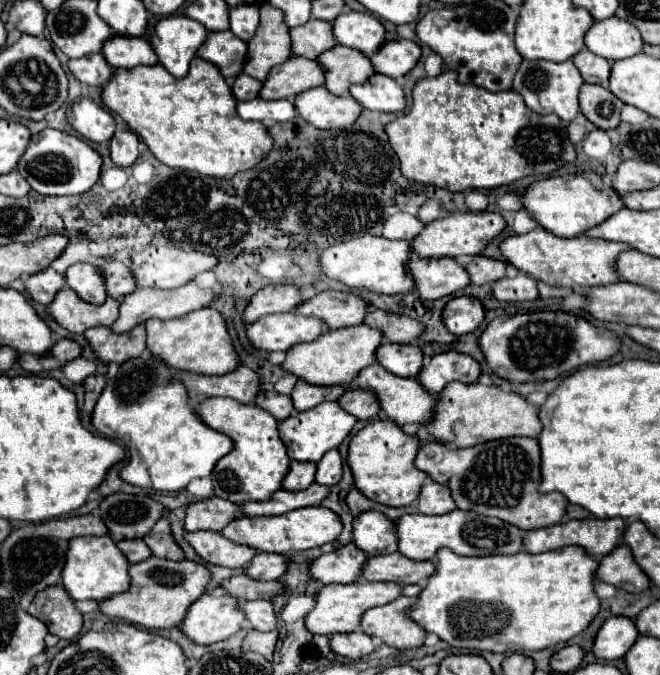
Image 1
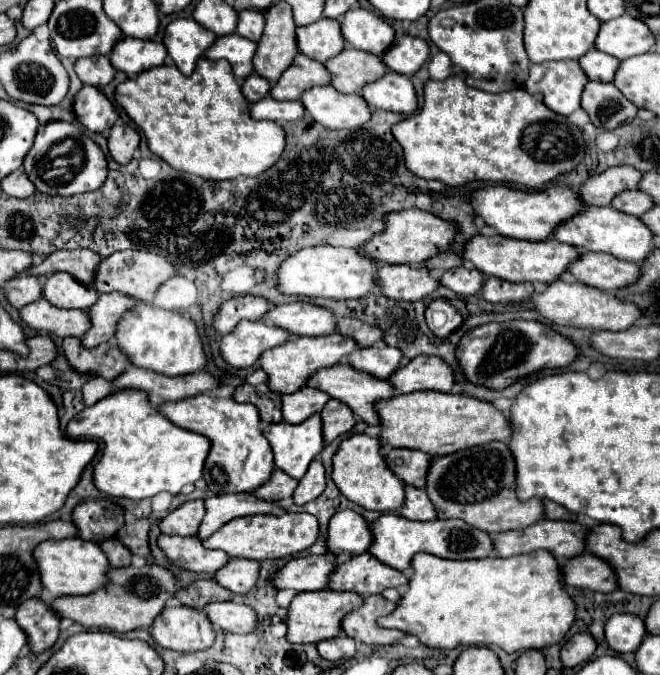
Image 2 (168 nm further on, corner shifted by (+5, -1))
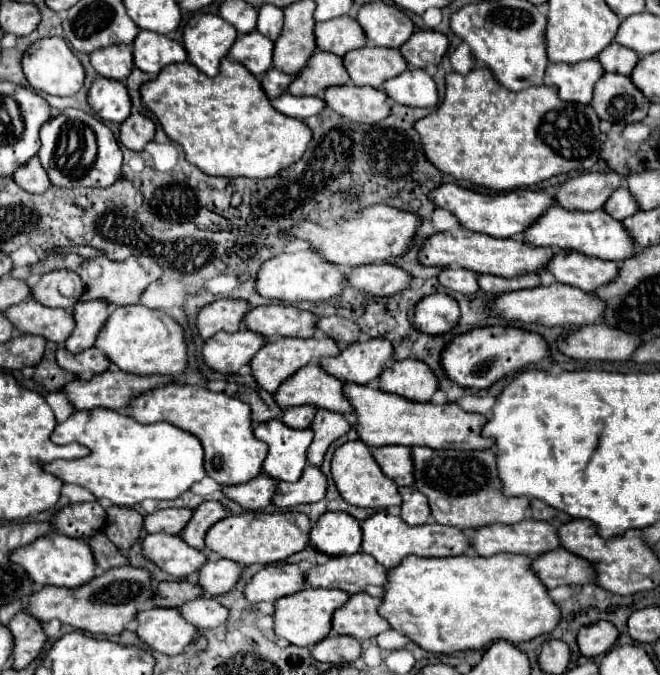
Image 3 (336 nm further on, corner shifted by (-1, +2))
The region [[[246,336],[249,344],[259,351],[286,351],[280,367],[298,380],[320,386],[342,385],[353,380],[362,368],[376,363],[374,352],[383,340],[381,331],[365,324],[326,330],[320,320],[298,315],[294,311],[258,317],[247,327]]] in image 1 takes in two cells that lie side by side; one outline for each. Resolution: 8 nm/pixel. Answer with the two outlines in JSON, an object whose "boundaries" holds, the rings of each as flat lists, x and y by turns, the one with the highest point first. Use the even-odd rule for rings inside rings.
{"boundaries":[[[289,311,258,317,252,325,247,327,246,336,249,339,249,344,255,349,272,353,272,351,287,351,296,343,314,341,324,330,324,324,320,320]],[[365,324,336,330,325,329,314,341,296,343,293,347,289,347,280,367,288,374,295,375,298,380,310,385,342,385,348,380,353,380,362,368,376,363,374,352,381,346,382,340,381,331,374,330]]]}

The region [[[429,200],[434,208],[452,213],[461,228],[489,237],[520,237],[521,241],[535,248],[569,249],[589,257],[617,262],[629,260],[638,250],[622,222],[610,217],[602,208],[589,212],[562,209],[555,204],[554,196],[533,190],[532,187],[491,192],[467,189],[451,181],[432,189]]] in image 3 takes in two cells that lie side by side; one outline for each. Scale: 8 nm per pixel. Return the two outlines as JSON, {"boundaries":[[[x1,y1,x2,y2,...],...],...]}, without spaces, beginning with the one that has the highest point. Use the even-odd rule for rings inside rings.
{"boundaries":[[[441,183,429,193,429,200,434,208,445,209,452,213,461,228,474,233,483,233,495,238,519,238,523,230,530,227,543,211,554,205,554,196,533,190,532,187,513,189,512,191,491,192,482,189,467,189,450,183]],[[554,204,544,210,527,229,521,233,521,241,535,248,559,248,574,250,589,257,607,261,625,261,636,254,633,237,628,234,622,222,610,217,603,209,597,211,580,212,562,209]]]}

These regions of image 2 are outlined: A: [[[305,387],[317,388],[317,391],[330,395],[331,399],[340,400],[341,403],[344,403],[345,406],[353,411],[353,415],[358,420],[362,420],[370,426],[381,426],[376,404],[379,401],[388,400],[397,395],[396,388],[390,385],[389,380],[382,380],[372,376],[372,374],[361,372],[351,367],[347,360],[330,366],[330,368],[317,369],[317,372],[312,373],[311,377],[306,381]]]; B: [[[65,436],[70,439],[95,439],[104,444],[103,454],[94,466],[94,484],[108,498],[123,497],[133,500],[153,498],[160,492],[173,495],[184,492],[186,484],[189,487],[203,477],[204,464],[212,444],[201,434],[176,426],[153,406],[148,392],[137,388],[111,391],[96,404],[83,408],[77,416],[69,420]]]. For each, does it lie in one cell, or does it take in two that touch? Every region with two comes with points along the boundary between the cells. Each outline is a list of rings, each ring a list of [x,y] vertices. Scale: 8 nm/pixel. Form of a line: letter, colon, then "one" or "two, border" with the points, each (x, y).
A: one
B: one

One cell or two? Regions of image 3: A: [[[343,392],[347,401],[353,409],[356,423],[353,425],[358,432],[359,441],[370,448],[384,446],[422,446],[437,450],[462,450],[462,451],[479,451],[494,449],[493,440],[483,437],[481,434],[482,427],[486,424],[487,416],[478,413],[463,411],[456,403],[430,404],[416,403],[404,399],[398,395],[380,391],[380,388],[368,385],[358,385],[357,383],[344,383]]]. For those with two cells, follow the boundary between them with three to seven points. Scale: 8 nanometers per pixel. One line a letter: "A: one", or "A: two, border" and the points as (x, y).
A: one

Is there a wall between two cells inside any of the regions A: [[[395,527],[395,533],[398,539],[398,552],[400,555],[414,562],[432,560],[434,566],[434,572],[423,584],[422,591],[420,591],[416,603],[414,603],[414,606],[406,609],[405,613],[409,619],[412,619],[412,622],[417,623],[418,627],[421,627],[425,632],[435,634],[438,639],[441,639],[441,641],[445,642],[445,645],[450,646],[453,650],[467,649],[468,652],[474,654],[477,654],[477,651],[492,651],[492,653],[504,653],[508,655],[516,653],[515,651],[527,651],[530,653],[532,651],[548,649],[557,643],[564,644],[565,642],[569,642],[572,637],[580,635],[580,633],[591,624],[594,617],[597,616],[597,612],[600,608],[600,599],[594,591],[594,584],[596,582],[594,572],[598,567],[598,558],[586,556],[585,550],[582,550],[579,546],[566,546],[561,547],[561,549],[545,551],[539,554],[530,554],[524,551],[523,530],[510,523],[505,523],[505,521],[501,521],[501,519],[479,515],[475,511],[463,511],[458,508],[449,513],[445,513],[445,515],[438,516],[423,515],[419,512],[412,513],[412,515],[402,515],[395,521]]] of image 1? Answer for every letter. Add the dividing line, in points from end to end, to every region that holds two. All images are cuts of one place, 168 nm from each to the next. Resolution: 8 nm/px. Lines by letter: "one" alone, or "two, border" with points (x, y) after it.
A: two, border (523, 550), (513, 554), (475, 556), (458, 554), (442, 547), (431, 557), (432, 559)

